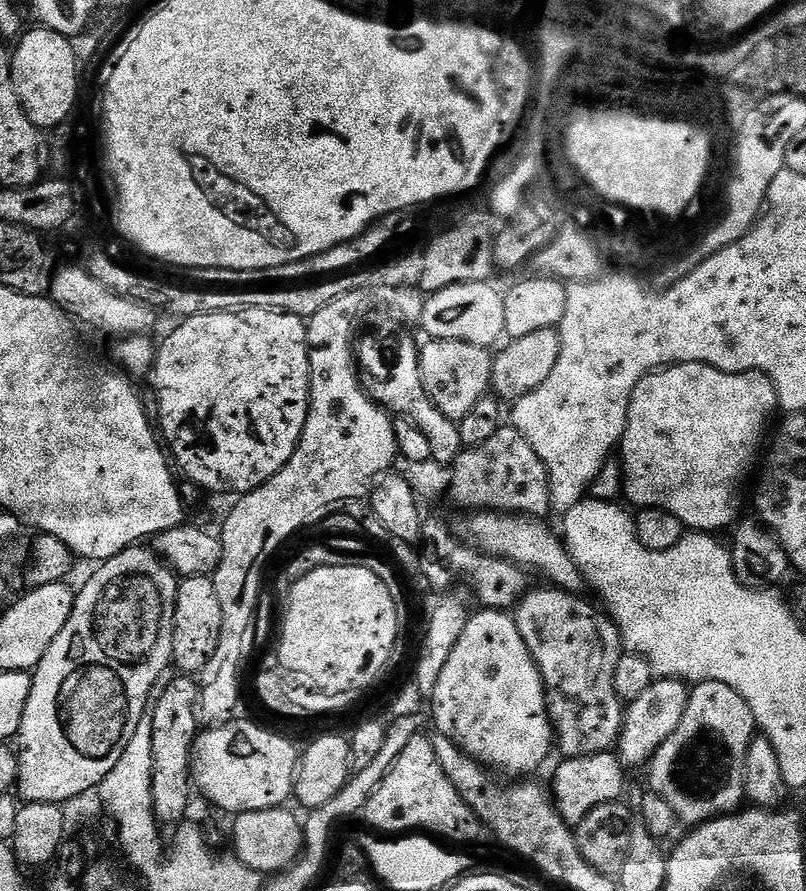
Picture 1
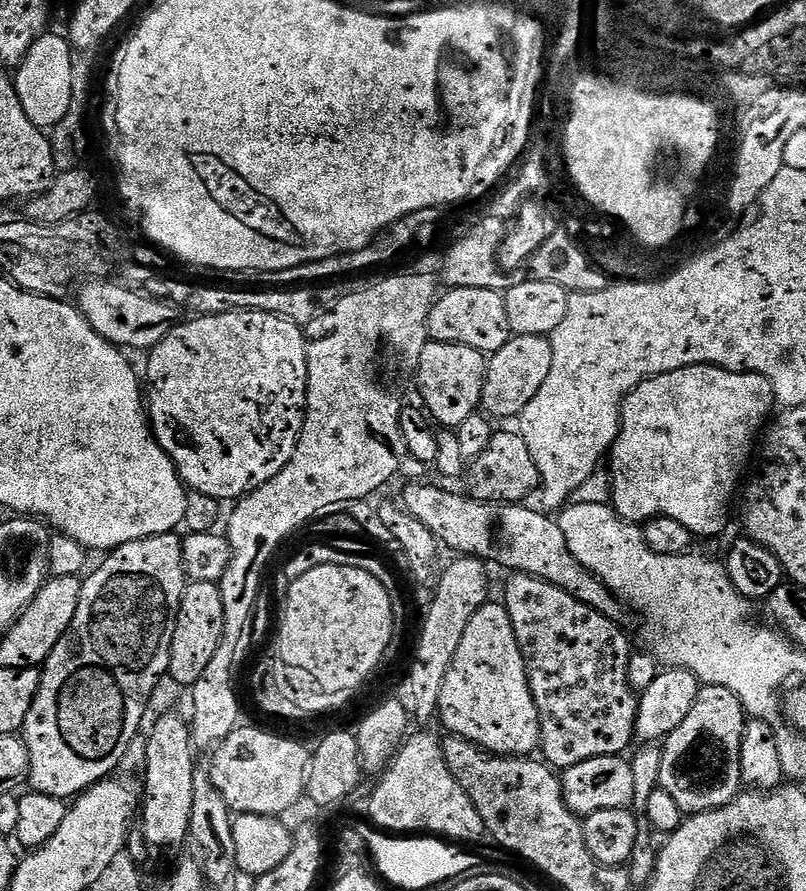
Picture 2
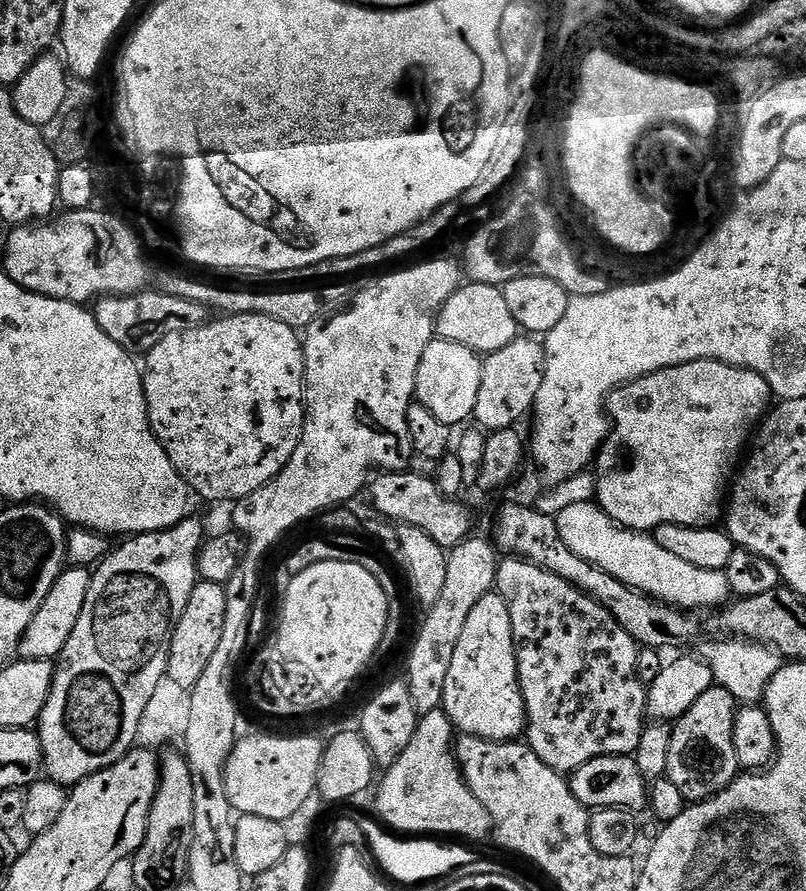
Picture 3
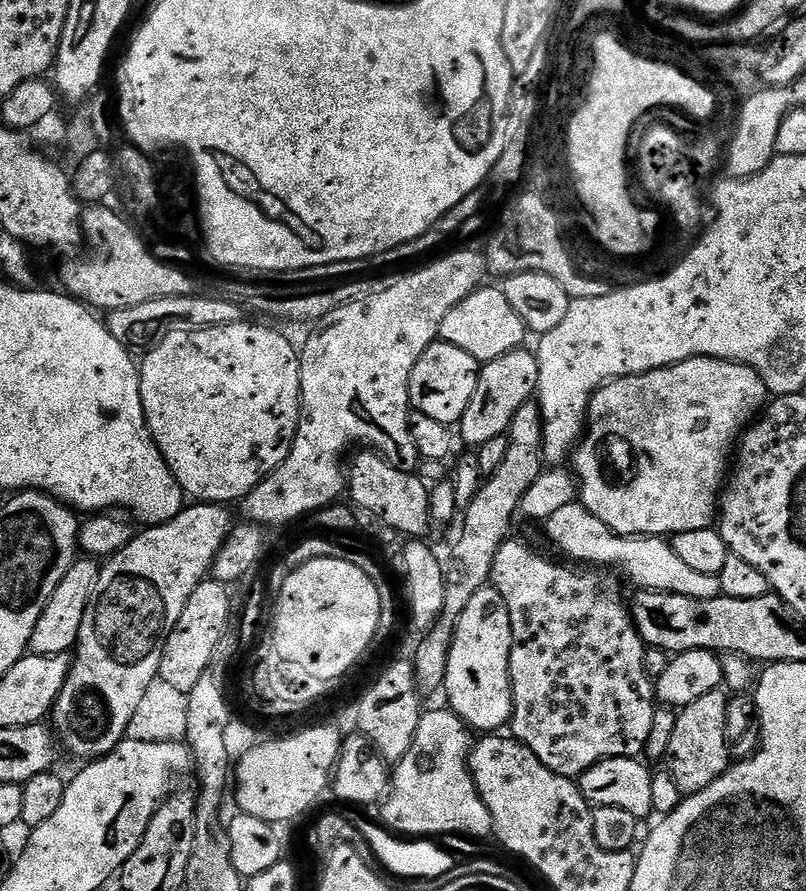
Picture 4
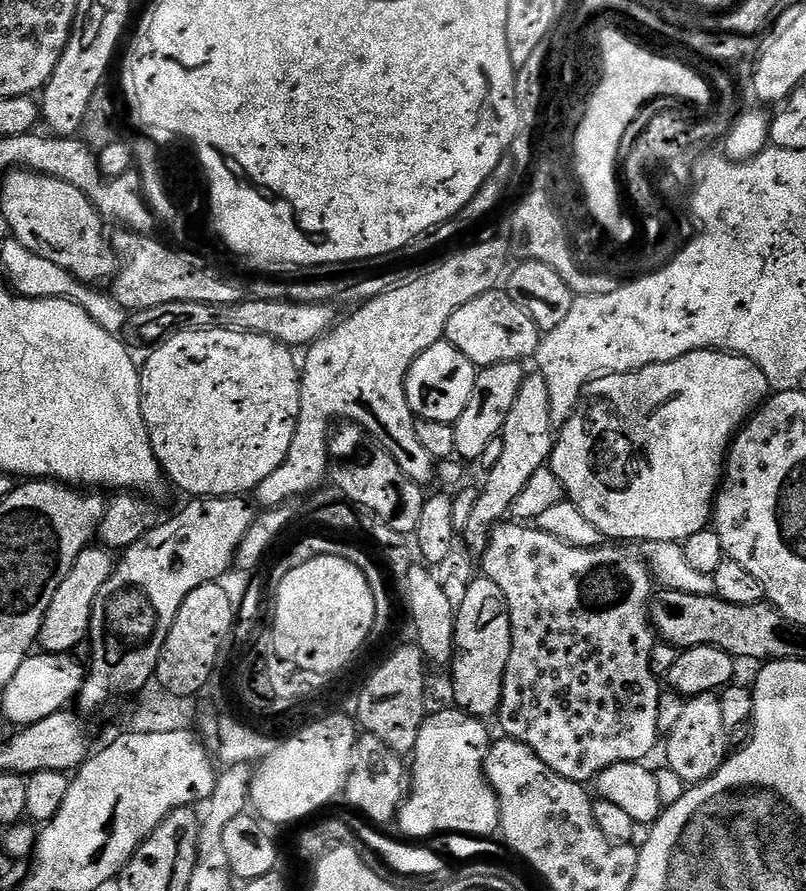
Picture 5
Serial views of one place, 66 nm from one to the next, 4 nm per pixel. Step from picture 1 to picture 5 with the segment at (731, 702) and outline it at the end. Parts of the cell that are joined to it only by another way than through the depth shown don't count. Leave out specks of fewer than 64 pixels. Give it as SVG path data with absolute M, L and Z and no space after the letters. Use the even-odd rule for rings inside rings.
M707 692L685 699L679 721L675 723L674 730L666 736L666 767L674 770L674 774L678 774L678 778L682 778L686 786L706 782L728 759L728 740L730 733L726 730L726 722L722 722L722 706L717 693Z

